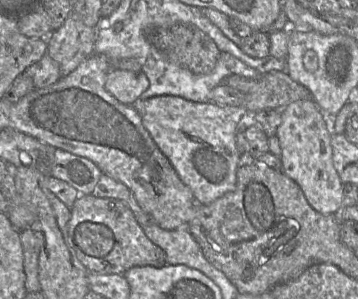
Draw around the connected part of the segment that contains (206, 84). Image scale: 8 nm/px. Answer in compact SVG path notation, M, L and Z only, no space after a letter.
M148 41L147 46L149 55L153 58L154 62L158 64L157 67L151 67L146 61L140 63L141 71L145 73L149 80L149 87L142 93L140 100L146 100L155 96L171 95L179 96L194 102L206 103L212 100L212 90L222 84L230 75L240 75L252 79L257 79L261 75L257 70L247 66L241 60L229 53L220 54L217 63L211 72L203 75L194 74L167 59Z

